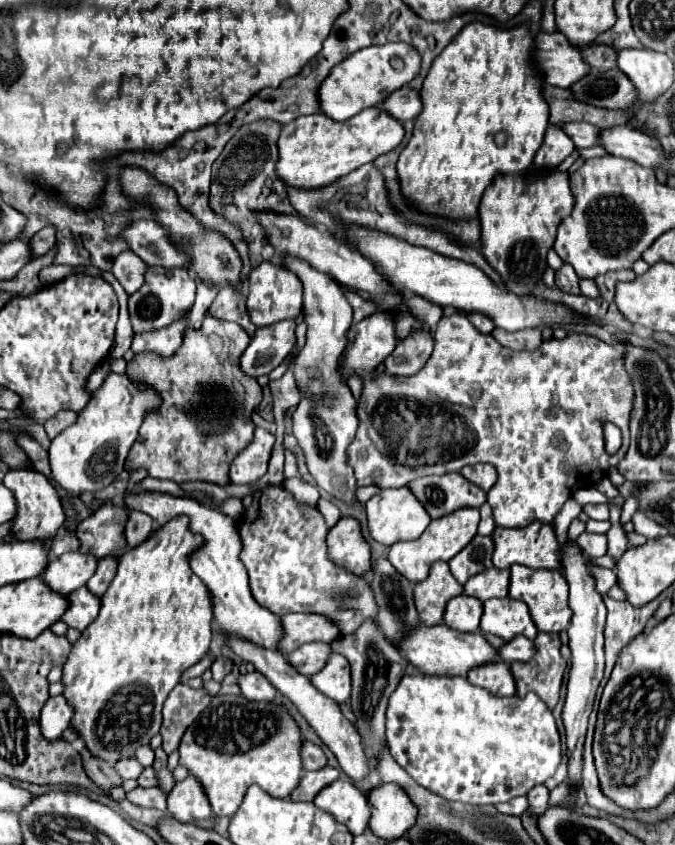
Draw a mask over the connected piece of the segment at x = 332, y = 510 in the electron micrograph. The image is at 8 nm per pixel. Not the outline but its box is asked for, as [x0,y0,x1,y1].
[317,497,341,527]

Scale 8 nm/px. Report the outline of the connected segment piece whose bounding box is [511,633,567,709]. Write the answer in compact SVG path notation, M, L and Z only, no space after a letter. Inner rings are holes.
M539 633L533 641L537 653L525 663L511 663L511 671L517 683L517 695L527 695L529 691L537 693L549 709L559 701L561 681L567 667L567 661L561 657L559 635L557 633Z

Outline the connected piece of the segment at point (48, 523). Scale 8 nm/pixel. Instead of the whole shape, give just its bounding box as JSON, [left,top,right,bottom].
[3,467,65,543]

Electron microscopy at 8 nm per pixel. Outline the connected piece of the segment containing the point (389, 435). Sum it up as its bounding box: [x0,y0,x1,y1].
[347,313,633,527]

